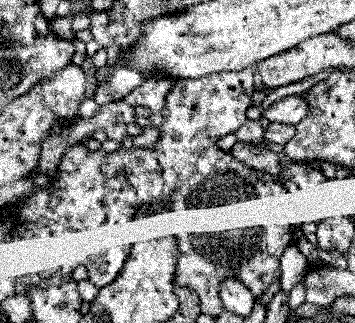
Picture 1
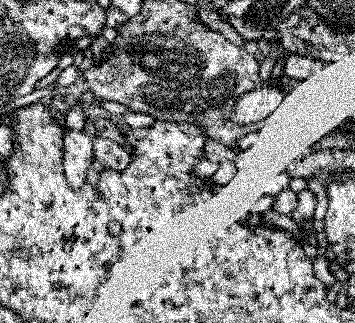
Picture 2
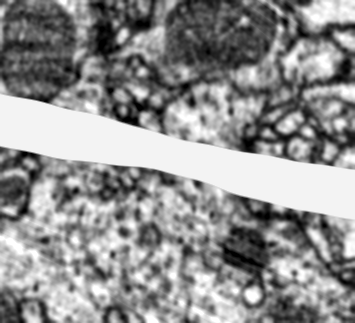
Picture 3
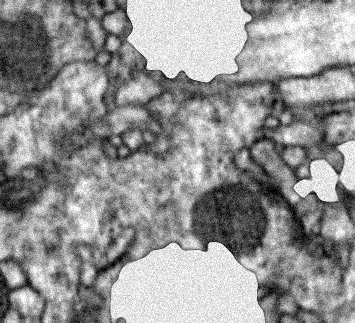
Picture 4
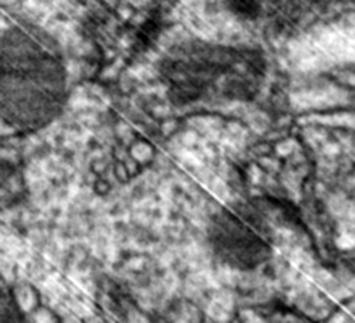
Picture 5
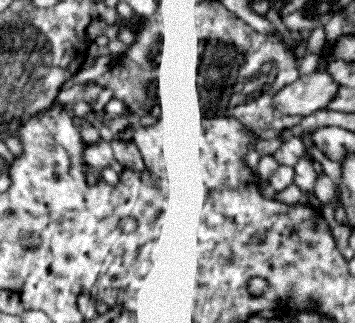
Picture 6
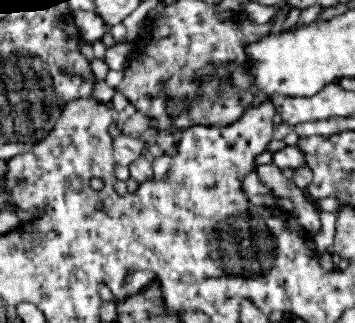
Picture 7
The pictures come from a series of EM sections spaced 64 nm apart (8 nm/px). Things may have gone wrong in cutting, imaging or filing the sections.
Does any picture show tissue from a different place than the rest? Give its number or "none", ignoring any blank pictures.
none

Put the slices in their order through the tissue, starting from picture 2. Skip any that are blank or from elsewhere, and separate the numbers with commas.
2, 6, 3, 5, 7, 4, 1

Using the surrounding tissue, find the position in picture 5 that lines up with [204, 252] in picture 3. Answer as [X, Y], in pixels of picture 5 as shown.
[199, 239]

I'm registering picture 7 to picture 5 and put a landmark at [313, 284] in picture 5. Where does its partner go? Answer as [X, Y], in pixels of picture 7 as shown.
[317, 291]

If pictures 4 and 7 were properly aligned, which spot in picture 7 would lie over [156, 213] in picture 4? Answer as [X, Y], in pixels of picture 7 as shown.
[169, 243]

